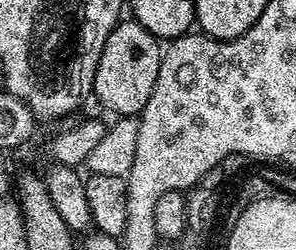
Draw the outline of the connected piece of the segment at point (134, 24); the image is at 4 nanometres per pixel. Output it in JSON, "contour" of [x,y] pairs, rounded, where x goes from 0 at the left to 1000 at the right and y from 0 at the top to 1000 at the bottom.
{"contour":[[[449,68],[419,72],[368,132],[368,148],[355,164],[355,196],[341,196],[341,244],[328,244],[328,292],[321,296],[321,340],[314,352],[318,392],[334,392],[334,412],[361,444],[378,444],[389,468],[456,468],[480,448],[490,404],[503,404],[503,372],[517,372],[517,340],[530,340],[530,276],[544,276],[544,244],[551,240],[551,204],[544,200],[541,160],[527,156],[517,132],[503,132],[503,116],[476,104]]]}

